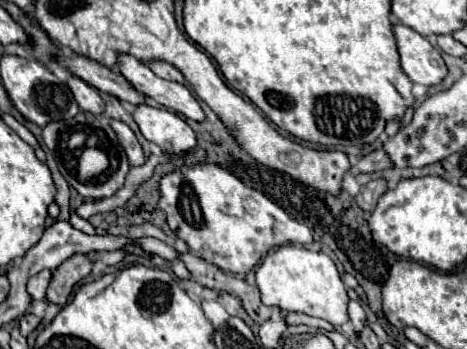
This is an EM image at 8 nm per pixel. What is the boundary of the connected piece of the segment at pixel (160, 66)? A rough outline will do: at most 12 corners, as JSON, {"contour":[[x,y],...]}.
{"contour":[[151,61],[149,69],[163,79],[185,83],[181,71],[165,61]]}

